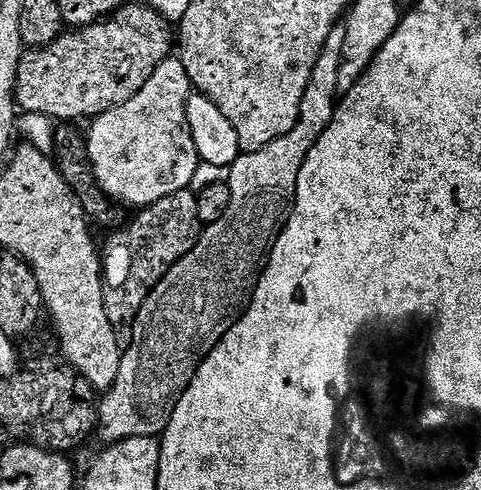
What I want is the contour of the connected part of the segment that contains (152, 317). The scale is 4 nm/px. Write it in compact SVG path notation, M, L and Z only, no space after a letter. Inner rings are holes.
M343 24L335 26L333 32L329 32L329 40L325 40L325 48L321 48L321 56L317 64L313 64L305 96L301 96L299 123L289 128L285 136L277 136L273 144L265 144L265 148L252 154L240 153L237 161L229 168L226 183L231 189L231 199L229 208L225 208L225 216L206 227L195 247L177 264L173 264L160 282L150 287L150 294L136 316L133 342L124 351L117 380L104 393L97 408L96 435L100 438L100 443L111 445L121 439L154 438L162 435L172 419L173 409L196 375L197 368L207 359L209 352L213 352L215 345L231 331L233 324L251 301L267 260L271 257L275 241L295 205L295 185L297 176L301 176L303 161L309 156L309 148L317 144L321 132L329 128L329 120L333 120L333 112L340 97L337 76L341 76L341 48L345 48Z

